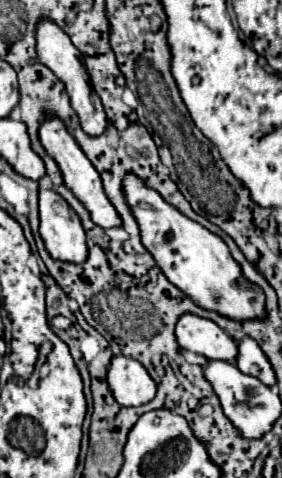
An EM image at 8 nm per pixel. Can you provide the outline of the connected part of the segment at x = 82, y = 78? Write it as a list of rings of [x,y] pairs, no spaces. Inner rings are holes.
[[[42,20],[38,24],[36,40],[38,40],[38,46],[36,46],[38,48],[38,60],[44,66],[48,66],[64,82],[66,92],[68,92],[70,102],[72,102],[72,108],[74,108],[74,112],[80,118],[82,130],[88,136],[100,136],[104,132],[104,128],[106,128],[106,114],[104,114],[104,108],[102,108],[100,98],[96,98],[98,94],[92,92],[92,88],[90,88],[90,78],[88,78],[88,72],[84,68],[84,62],[82,62],[80,52],[74,48],[72,40],[64,32],[60,32],[60,28],[56,28],[56,24],[52,24],[50,20]]]

